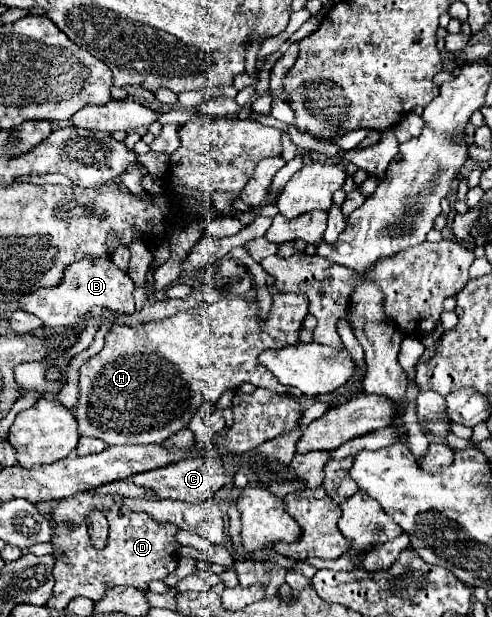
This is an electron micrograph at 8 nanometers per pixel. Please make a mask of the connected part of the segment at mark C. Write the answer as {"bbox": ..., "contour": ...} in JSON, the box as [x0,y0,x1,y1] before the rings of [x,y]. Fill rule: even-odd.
{"bbox":[132,457,232,503],"contour":[[[190,457],[190,459],[182,459],[182,461],[176,461],[172,465],[152,469],[148,473],[138,473],[136,477],[132,477],[132,481],[136,485],[152,489],[158,499],[180,499],[180,501],[188,501],[188,503],[206,501],[218,489],[222,489],[230,479],[232,479],[232,475],[226,475],[226,467],[224,467],[222,457],[218,457],[218,459],[206,459],[206,457],[194,459],[194,457]]]}

